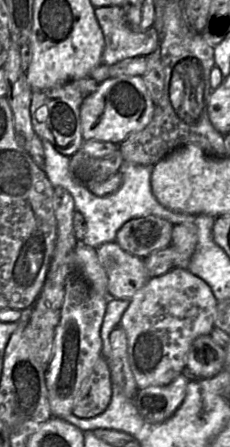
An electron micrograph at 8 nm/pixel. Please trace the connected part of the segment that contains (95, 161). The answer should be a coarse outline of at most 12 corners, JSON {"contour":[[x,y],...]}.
{"contour":[[118,148],[103,158],[79,149],[70,157],[69,173],[89,189],[117,173]]}

